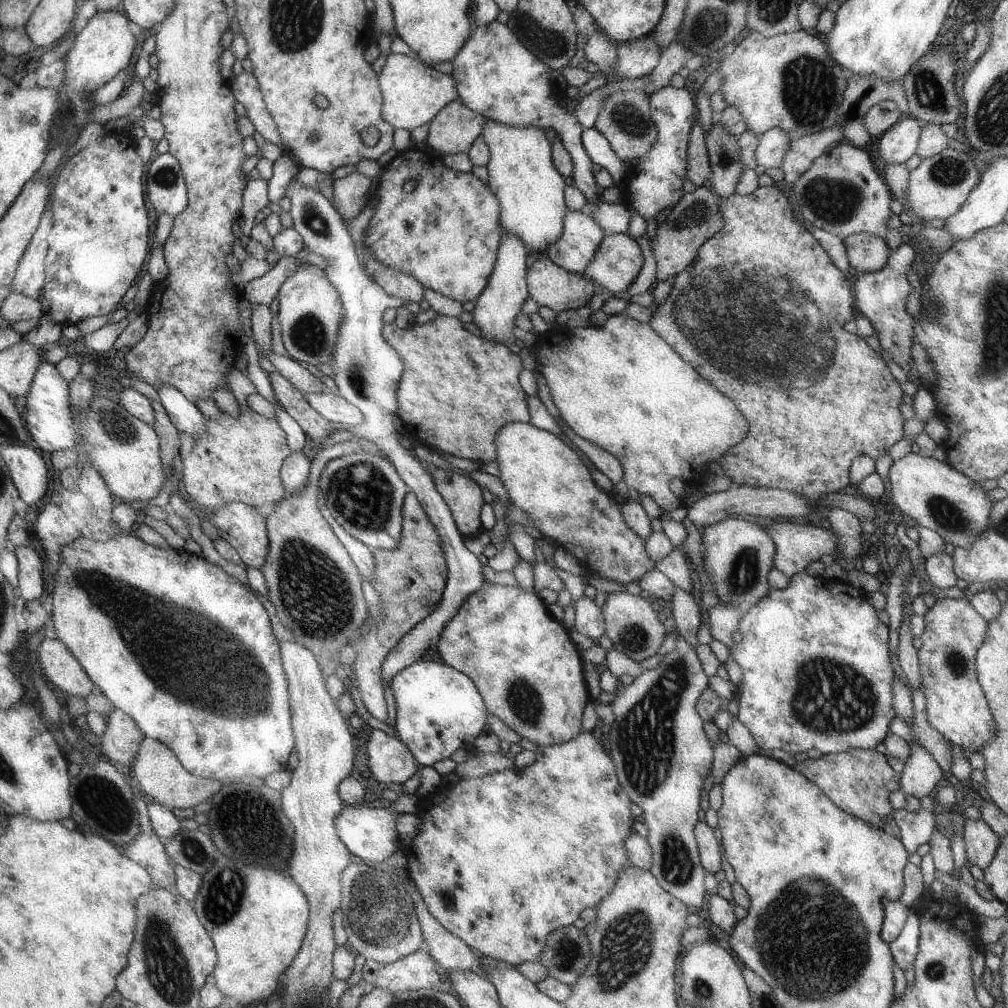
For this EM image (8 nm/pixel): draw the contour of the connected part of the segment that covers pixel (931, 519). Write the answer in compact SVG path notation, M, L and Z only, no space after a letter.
M911 452L905 454L904 458L893 461L887 476L892 504L904 515L916 520L920 527L933 530L953 547L959 546L967 550L971 540L975 540L987 528L992 503L987 500L986 492L946 462Z

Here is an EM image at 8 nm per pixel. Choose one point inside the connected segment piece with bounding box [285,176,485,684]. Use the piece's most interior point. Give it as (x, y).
(367, 370)

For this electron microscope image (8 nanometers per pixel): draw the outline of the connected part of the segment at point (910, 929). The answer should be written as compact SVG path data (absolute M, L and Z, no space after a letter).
M909 908L907 910L907 919L905 920L901 933L893 942L889 942L888 944L892 960L901 970L905 970L905 966L913 963L915 954L917 953L919 924L919 916Z

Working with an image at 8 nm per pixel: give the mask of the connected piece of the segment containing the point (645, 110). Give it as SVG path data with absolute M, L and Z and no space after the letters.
M616 90L603 102L601 112L597 114L594 128L605 136L609 146L619 160L640 159L651 150L651 144L658 137L654 120L650 117L649 97L639 90Z

